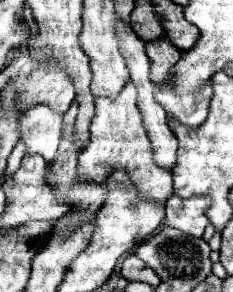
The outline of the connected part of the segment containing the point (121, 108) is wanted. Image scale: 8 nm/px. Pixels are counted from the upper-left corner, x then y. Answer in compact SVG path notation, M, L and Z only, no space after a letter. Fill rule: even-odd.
M127 83L123 93L113 101L95 99L95 115L89 125L91 141L79 153L79 179L87 179L87 183L105 183L113 171L123 169L127 171L131 183L139 187L139 195L143 195L143 199L155 199L157 203L165 203L173 195L171 173L163 171L153 163L151 141L143 127L135 99L137 91L133 83Z

